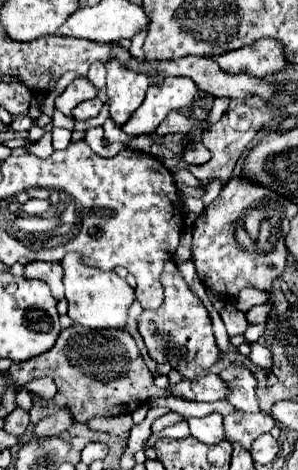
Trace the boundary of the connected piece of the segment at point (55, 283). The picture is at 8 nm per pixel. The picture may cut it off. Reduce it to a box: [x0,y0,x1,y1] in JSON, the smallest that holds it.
[24,263,64,301]

